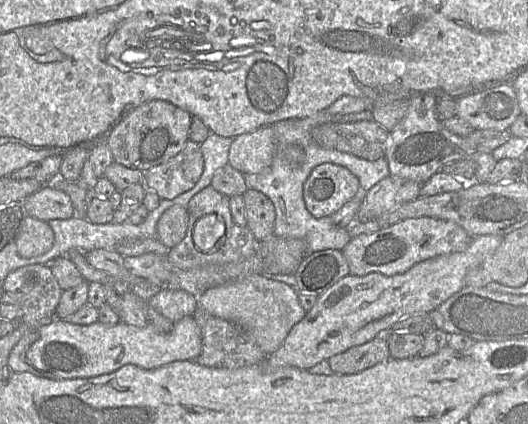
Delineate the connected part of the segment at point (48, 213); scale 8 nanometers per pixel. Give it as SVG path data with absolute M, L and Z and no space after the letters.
M45 184L37 192L27 197L22 206L26 216L42 221L70 219L75 209L70 196L54 184Z

